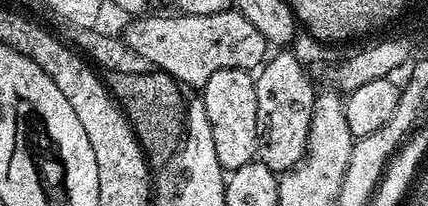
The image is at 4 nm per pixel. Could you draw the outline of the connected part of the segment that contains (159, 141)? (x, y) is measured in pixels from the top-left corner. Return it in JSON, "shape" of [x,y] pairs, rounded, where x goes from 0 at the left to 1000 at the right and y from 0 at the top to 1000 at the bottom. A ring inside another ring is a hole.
{"shape":[[[374,340],[334,359],[259,345],[241,388],[290,539],[350,816],[362,830],[386,816],[402,767],[416,757],[432,660],[439,505],[421,398]]]}

